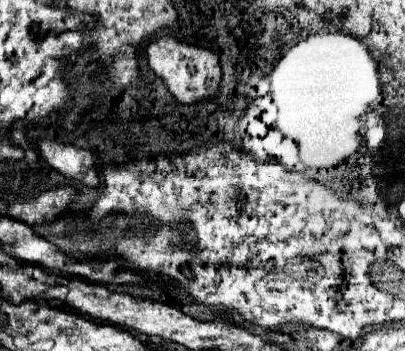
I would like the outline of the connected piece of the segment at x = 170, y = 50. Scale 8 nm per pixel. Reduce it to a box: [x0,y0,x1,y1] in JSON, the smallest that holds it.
[146,35,222,103]

